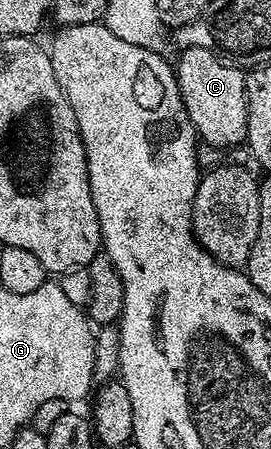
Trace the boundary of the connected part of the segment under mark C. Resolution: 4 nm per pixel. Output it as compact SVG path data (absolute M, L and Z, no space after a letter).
M185 47L178 54L179 63L174 64L175 80L196 136L211 147L235 147L238 143L240 146L247 138L246 74L209 49Z

